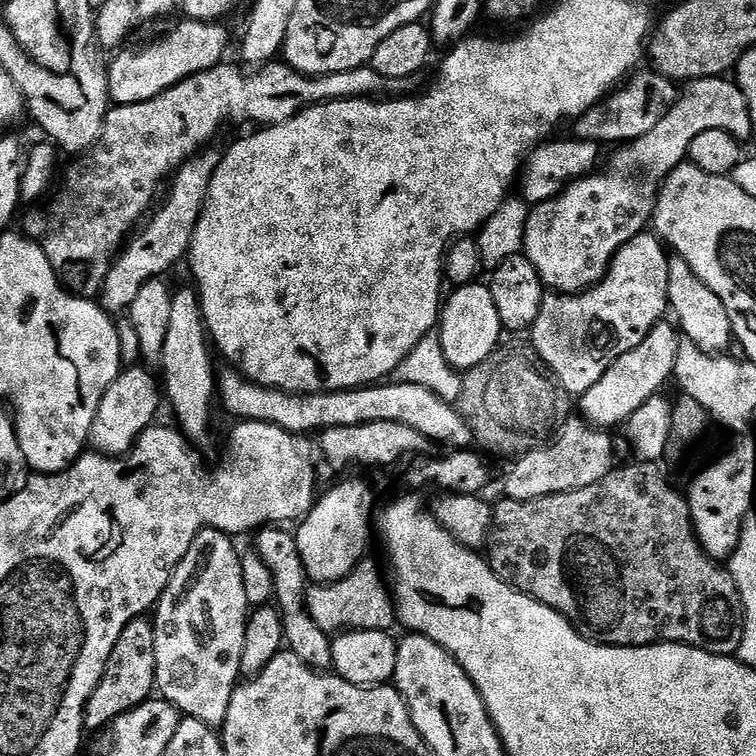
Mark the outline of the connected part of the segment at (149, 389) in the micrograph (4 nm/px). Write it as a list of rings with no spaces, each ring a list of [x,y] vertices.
[[[125,367],[114,382],[110,382],[110,390],[102,394],[102,402],[98,406],[98,414],[92,423],[88,435],[88,444],[93,453],[105,458],[120,458],[131,452],[136,439],[153,427],[156,411],[162,408],[162,384],[144,368]]]

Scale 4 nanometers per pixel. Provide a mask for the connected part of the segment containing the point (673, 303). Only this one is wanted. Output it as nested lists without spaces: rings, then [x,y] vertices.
[[[673,255],[668,261],[668,306],[671,315],[676,315],[675,323],[687,343],[698,346],[704,352],[724,354],[733,347],[732,323],[730,314],[726,314],[726,306],[722,306],[722,298],[686,266],[681,256]]]

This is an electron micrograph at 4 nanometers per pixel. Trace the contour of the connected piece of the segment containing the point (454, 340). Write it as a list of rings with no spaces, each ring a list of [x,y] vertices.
[[[473,282],[463,284],[455,289],[452,297],[445,299],[438,321],[438,335],[442,354],[446,354],[446,362],[457,370],[467,370],[478,366],[492,353],[497,351],[496,344],[502,337],[498,306],[494,306],[492,289],[487,283]]]

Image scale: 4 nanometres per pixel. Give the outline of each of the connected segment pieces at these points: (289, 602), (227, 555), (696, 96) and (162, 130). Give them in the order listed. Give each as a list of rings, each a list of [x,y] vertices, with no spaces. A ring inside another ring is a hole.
[[[265,526],[255,533],[254,550],[266,562],[274,582],[274,604],[284,617],[284,639],[287,647],[306,666],[317,670],[332,668],[332,641],[329,633],[323,632],[308,612],[308,590],[310,587],[308,572],[304,569],[302,558],[298,554],[296,537],[291,531],[280,526]]]
[[[205,528],[201,531],[182,562],[173,569],[171,580],[154,609],[153,619],[156,688],[159,695],[183,715],[194,716],[215,728],[223,725],[230,698],[241,677],[245,622],[250,615],[245,579],[242,578],[243,557],[232,540],[233,537],[223,529]]]
[[[715,76],[701,80],[689,80],[677,95],[674,106],[654,130],[647,131],[637,140],[619,145],[612,156],[612,169],[584,176],[573,180],[553,200],[535,205],[529,211],[524,235],[523,255],[538,270],[540,280],[545,289],[556,294],[575,294],[592,288],[608,273],[608,267],[626,242],[630,242],[640,232],[649,227],[652,212],[656,208],[656,196],[660,185],[679,164],[688,160],[688,151],[705,130],[726,130],[734,139],[747,142],[752,136],[754,121],[750,118],[750,106],[742,94],[742,90],[731,79]]]
[[[221,62],[202,74],[194,74],[178,82],[170,90],[150,98],[150,102],[109,107],[100,143],[84,158],[89,160],[74,165],[65,174],[60,193],[45,208],[36,208],[25,218],[23,235],[34,241],[46,254],[46,258],[50,258],[50,266],[56,272],[56,277],[69,292],[85,298],[101,295],[104,279],[107,278],[118,253],[157,203],[156,191],[159,190],[160,183],[162,188],[177,168],[201,150],[207,149],[211,145],[208,143],[223,130],[224,124],[232,124],[235,120],[240,124],[249,120],[250,123],[256,124],[252,126],[281,124],[312,104],[325,104],[328,100],[376,98],[383,93],[380,91],[386,88],[385,80],[371,66],[344,70],[342,74],[329,76],[303,76],[289,64],[273,62],[249,71],[247,76],[243,67],[235,68],[228,63]]]

